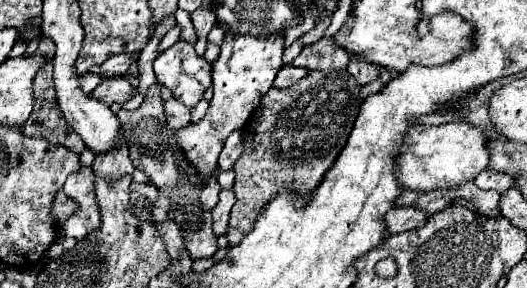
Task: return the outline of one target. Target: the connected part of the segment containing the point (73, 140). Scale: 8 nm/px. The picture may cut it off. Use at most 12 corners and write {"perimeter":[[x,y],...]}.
{"perimeter":[[39,40],[49,60],[35,76],[35,108],[21,126],[81,154],[84,142],[59,116],[53,88],[53,40]]}

